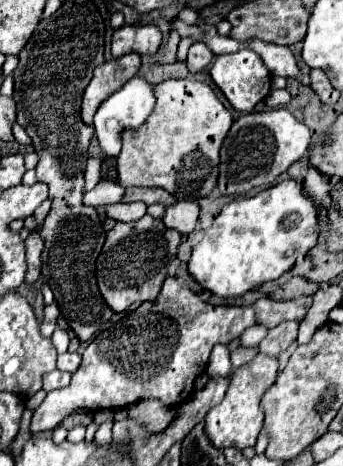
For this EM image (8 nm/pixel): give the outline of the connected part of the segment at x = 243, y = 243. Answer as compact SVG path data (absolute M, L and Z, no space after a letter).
M286 179L254 197L236 197L216 215L188 261L190 275L212 295L236 299L246 291L286 273L298 255L306 255L318 241L318 215L314 203L302 193L302 185Z

